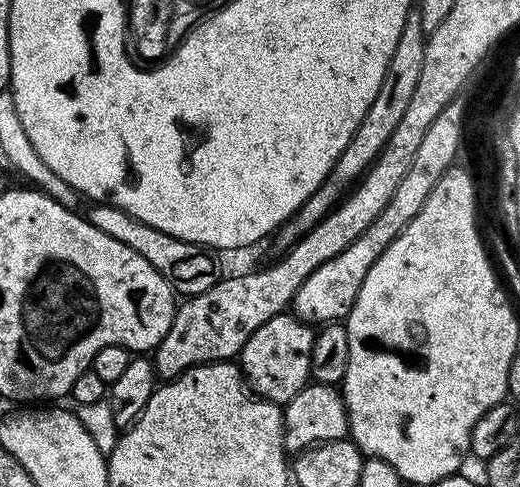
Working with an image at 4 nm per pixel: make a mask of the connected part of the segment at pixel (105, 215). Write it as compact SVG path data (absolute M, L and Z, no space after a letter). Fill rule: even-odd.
M101 202L90 207L85 217L93 224L93 228L101 228L105 236L113 236L113 240L121 240L125 248L133 248L137 256L142 256L157 268L157 272L171 285L171 289L179 296L190 296L211 290L213 284L217 284L221 277L219 262L214 258L206 246L198 246L196 242L186 242L180 238L169 236L125 212L121 208L111 206L107 202ZM212 254L212 255L211 255Z

